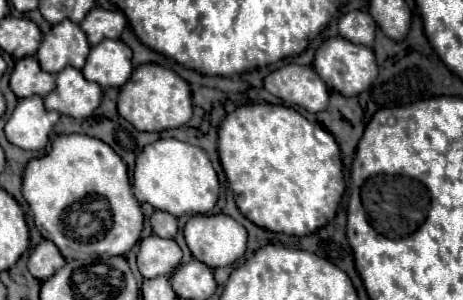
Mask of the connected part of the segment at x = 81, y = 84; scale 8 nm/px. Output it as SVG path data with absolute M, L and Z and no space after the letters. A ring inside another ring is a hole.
M66 67L56 75L56 89L44 97L48 111L58 111L68 117L90 117L102 101L102 89L98 83L86 81L82 71Z

